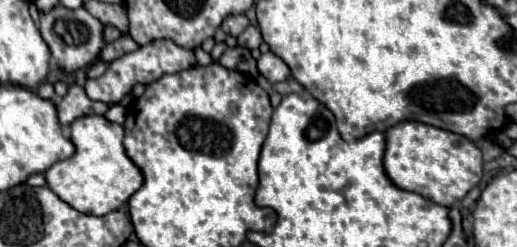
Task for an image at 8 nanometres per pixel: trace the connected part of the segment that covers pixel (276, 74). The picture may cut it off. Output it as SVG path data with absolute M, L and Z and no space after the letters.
M265 52L265 54L257 60L257 68L259 68L259 72L261 72L271 84L281 82L281 80L285 80L285 78L291 76L289 66L287 66L277 54L273 54L273 52Z

